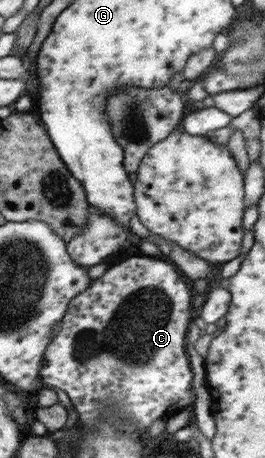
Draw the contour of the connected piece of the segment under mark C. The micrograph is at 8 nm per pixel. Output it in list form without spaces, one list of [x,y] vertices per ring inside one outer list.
[[[141,254],[113,264],[70,301],[59,334],[45,349],[40,378],[48,386],[65,392],[69,404],[78,413],[78,427],[97,429],[105,410],[117,404],[115,416],[123,424],[133,422],[139,434],[147,435],[155,420],[167,421],[179,410],[194,404],[193,372],[186,351],[187,328],[194,317],[193,299],[187,277],[163,258]]]

